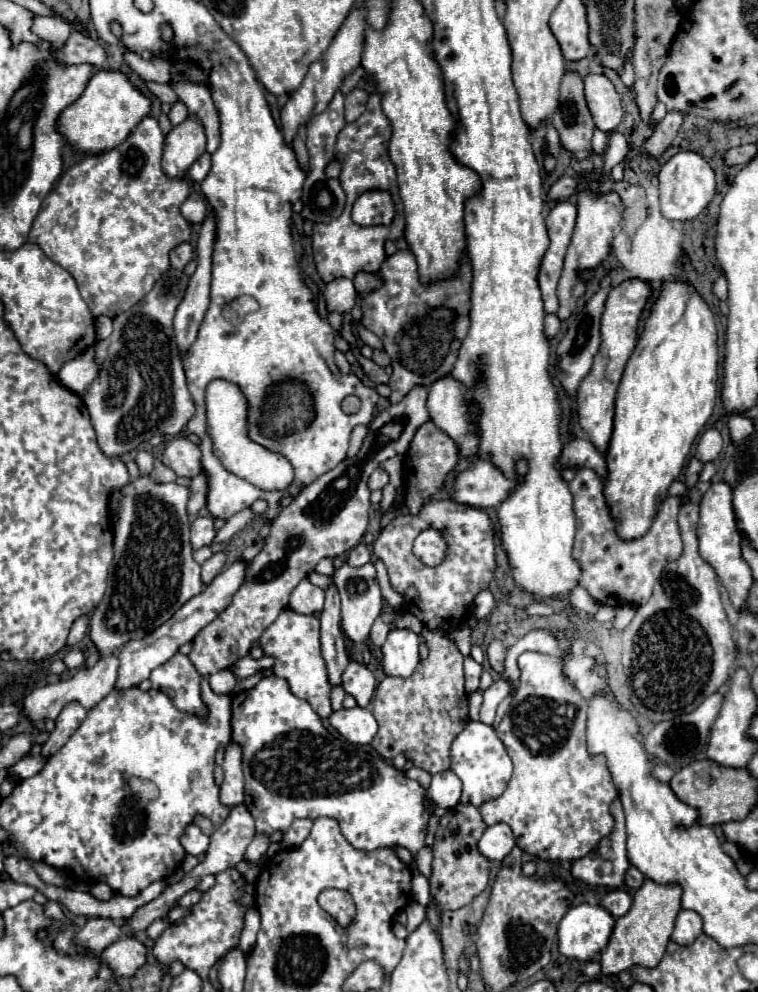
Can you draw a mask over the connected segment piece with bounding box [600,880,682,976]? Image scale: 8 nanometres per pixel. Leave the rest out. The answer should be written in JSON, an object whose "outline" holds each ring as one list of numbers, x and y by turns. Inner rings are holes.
{"outline":[[646,880,646,884,640,890,636,890,630,912,616,920,610,944,602,952,600,966,604,976,616,976,624,970,630,970,632,966,644,966,644,968,658,966,670,942,674,920,680,912,680,894,682,890,674,888,674,884,670,884,670,888,662,888,652,880]]}

